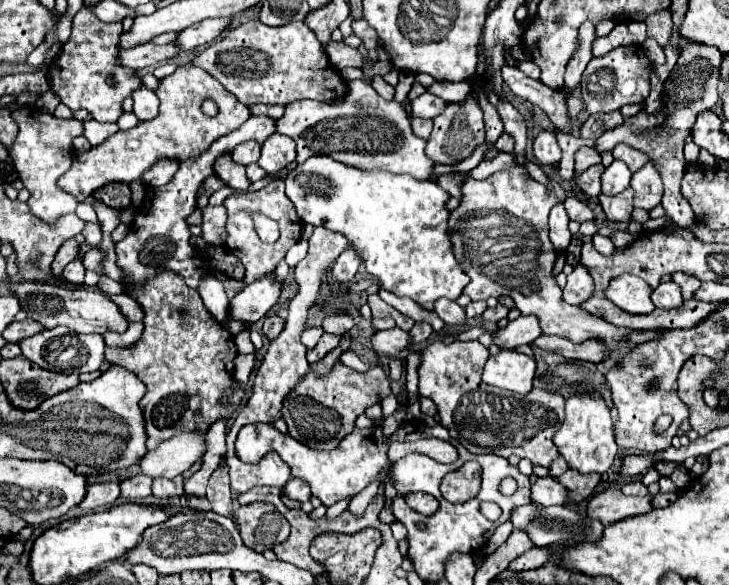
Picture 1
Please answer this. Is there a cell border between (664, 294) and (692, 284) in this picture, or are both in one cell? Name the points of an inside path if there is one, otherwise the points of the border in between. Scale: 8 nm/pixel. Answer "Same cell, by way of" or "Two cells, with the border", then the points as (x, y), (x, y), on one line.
Two cells, with the border (672, 280), (681, 288), (684, 300)

